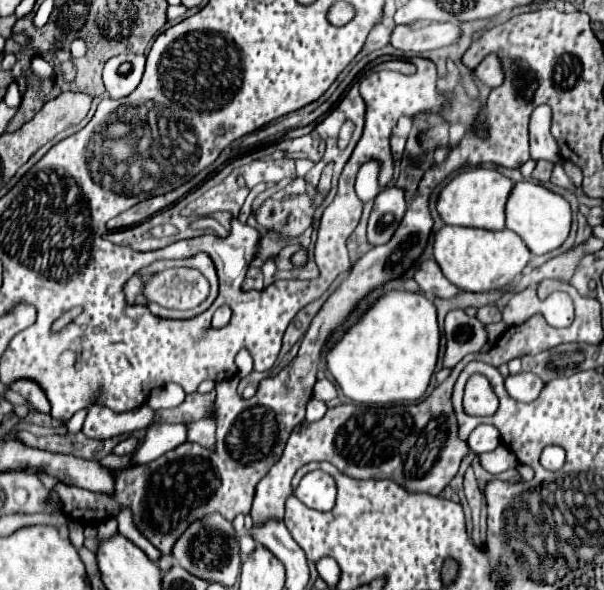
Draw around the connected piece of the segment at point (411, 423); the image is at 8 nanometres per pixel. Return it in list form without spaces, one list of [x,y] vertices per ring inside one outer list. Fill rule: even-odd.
[[[454,366],[450,376],[438,384],[430,396],[418,404],[386,404],[386,406],[366,406],[366,404],[340,404],[330,408],[318,422],[302,422],[292,430],[280,460],[270,468],[270,472],[260,480],[252,504],[254,524],[268,518],[284,516],[284,502],[292,494],[292,476],[296,470],[308,462],[332,462],[338,470],[352,478],[388,478],[406,490],[418,490],[428,494],[440,494],[448,482],[456,476],[462,458],[468,454],[468,444],[458,438],[456,416],[452,412],[450,394],[452,386],[462,368]],[[432,420],[440,420],[442,434],[426,434]]]

